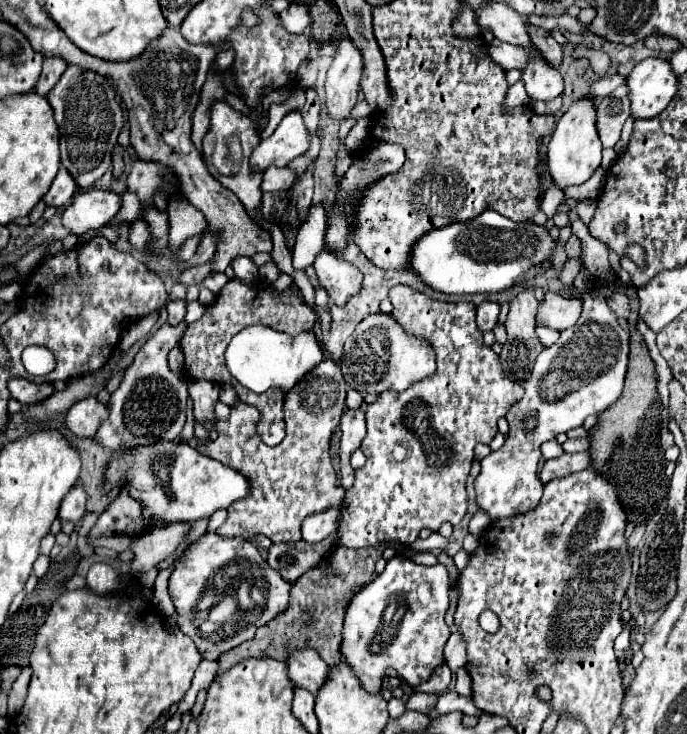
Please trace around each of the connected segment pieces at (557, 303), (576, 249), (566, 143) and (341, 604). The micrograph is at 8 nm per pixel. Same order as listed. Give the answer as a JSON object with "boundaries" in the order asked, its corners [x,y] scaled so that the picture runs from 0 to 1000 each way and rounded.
{"boundaries":[[[[796,398],[782,425],[782,441],[817,452],[822,447],[837,444],[846,425],[849,425],[846,406]]],[[[833,319],[822,332],[822,343],[827,351],[841,351],[847,343],[846,341],[846,328],[843,324]]],[[[849,131],[831,142],[831,147],[817,158],[796,199],[796,229],[802,243],[814,256],[831,251],[849,251],[875,223],[875,191],[869,185],[869,147],[866,136]]],[[[491,744],[473,768],[453,774],[424,798],[421,828],[409,834],[409,839],[400,839],[392,850],[386,850],[386,856],[374,856],[374,866],[365,875],[357,875],[319,894],[316,921],[322,921],[325,916],[330,916],[357,896],[400,896],[415,902],[415,896],[421,896],[426,886],[444,886],[444,883],[459,886],[479,907],[493,905],[496,902],[493,875],[496,875],[502,828],[514,807],[543,790],[543,768],[555,760],[555,755],[557,752],[549,744],[523,749]]]]}

